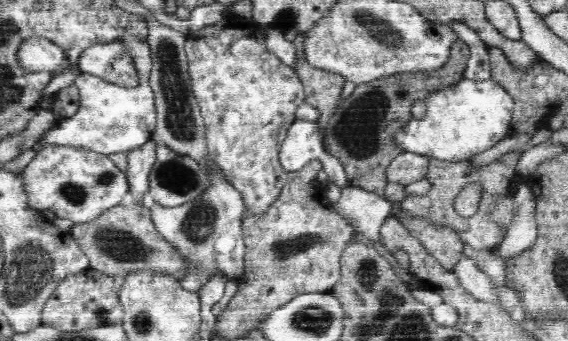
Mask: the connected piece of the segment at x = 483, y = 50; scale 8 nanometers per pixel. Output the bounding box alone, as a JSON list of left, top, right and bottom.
[448,20,491,80]

